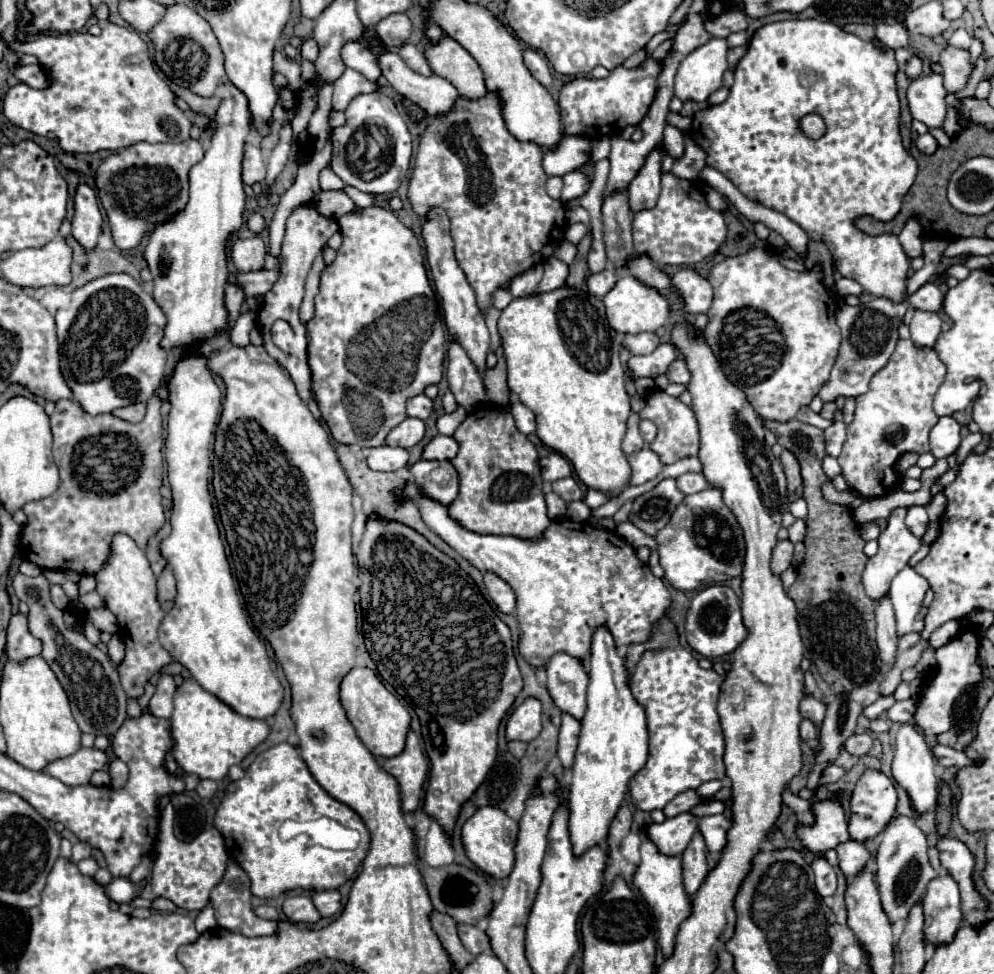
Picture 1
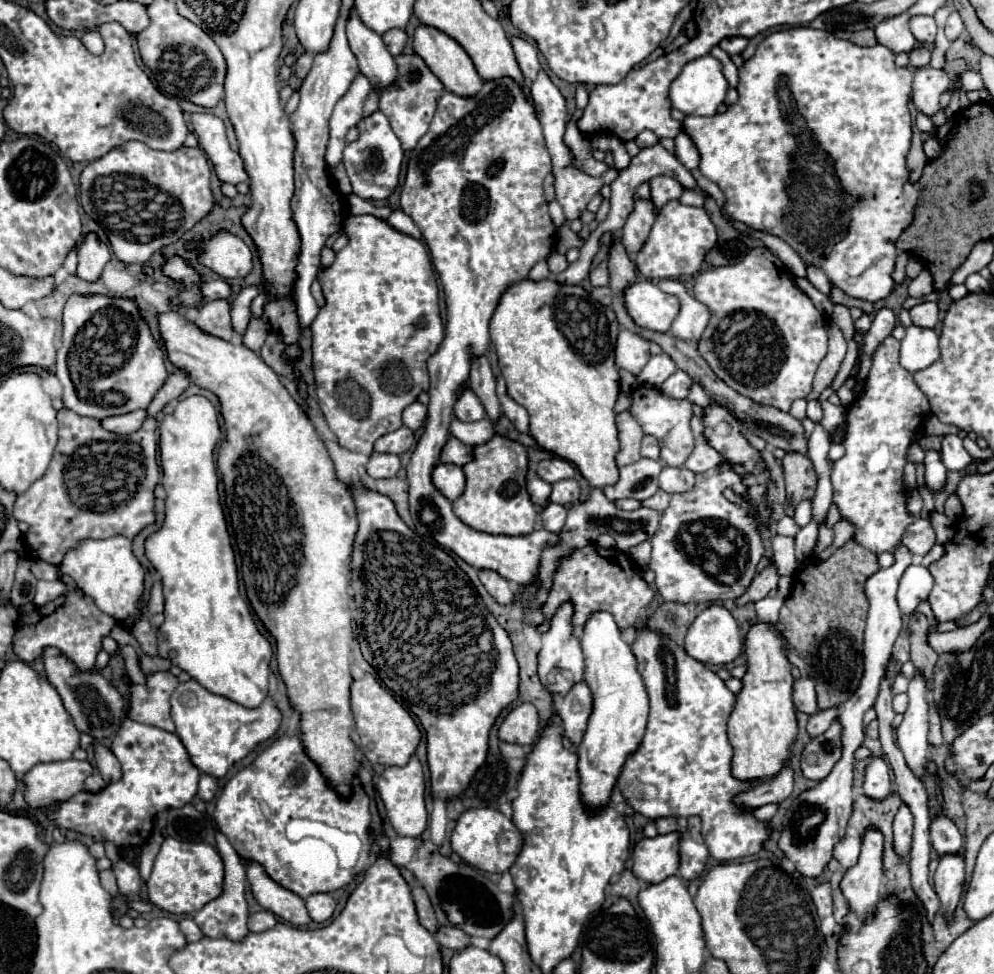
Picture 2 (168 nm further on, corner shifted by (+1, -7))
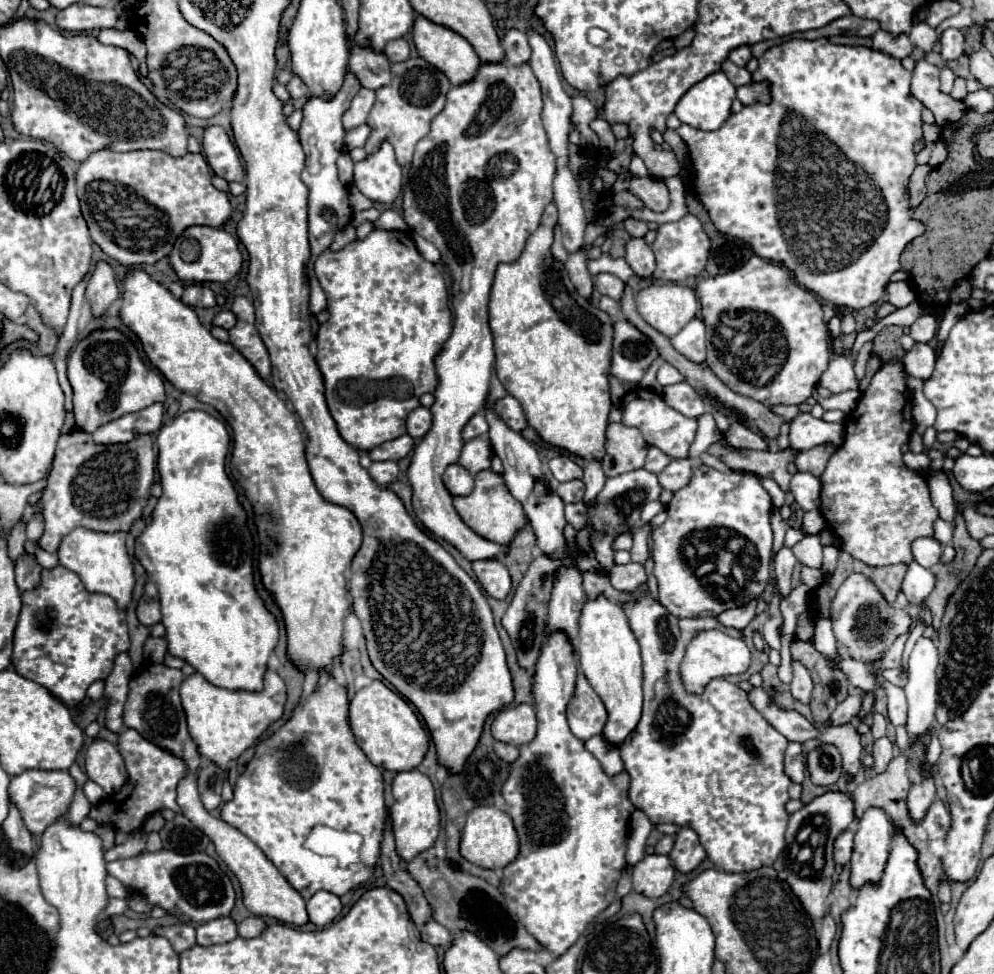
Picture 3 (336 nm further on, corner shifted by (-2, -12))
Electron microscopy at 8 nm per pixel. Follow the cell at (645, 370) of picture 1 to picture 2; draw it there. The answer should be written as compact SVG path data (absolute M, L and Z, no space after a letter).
M661 353L661 355L655 355L649 359L649 363L645 365L645 369L639 373L637 381L645 387L661 387L661 383L673 375L673 371L677 371L675 363L669 359L669 355Z

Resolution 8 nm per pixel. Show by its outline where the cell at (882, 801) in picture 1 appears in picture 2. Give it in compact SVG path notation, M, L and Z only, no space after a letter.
M871 757L865 767L865 783L863 793L873 799L883 799L891 793L891 777L889 767L883 757Z

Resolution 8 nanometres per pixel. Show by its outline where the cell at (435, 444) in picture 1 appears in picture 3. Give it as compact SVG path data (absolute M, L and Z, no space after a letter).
M478 436L478 438L472 438L472 440L464 442L464 448L462 448L458 464L464 466L474 476L480 470L490 468L490 458L492 458L492 446L490 446L488 438Z

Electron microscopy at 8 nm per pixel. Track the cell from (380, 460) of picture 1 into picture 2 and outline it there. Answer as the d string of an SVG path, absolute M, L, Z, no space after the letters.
M373 453L367 463L367 473L373 479L385 479L395 477L399 471L399 457L389 453Z

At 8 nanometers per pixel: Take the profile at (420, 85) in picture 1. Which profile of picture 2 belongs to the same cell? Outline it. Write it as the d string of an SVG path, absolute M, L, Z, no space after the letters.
M349 11L347 19L347 41L353 55L359 61L359 71L371 81L373 87L387 87L397 77L397 65L393 55L387 51L381 35L365 27L355 11Z

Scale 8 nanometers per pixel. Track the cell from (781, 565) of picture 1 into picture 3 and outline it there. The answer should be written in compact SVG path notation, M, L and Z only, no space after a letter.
M752 598L746 606L738 606L738 608L732 608L732 610L726 610L718 616L718 620L728 626L728 628L736 628L736 630L742 630L750 624L750 620L756 616L756 604L758 604L758 598Z

